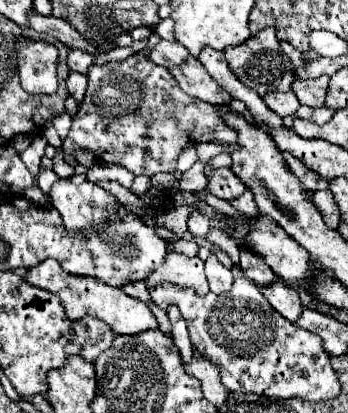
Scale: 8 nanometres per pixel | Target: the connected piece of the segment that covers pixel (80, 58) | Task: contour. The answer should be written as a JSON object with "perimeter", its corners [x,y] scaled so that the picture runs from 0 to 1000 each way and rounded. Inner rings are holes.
{"perimeter":[[[195,126],[195,145],[190,145],[195,165],[213,169],[213,174],[230,174],[230,179],[247,179],[253,165],[270,155],[270,140],[253,136],[253,126]]]}

